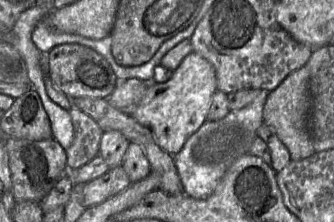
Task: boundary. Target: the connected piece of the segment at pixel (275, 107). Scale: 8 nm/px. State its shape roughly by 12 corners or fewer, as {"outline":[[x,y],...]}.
{"outline":[[308,63],[270,91],[268,126],[291,161],[316,153]]}

